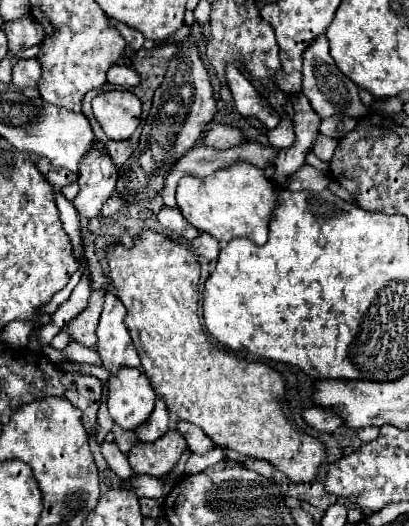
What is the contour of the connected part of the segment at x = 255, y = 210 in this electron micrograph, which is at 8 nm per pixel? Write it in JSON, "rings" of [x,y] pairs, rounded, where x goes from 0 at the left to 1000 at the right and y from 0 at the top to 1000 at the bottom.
{"rings":[[[567,314],[562,321],[538,321],[499,340],[469,333],[445,337],[430,359],[430,382],[440,405],[465,428],[484,439],[513,443],[538,462],[557,462],[572,451],[601,451],[626,466],[645,466],[655,454],[655,420],[670,397],[675,363],[636,321],[621,321],[616,314]]]}

